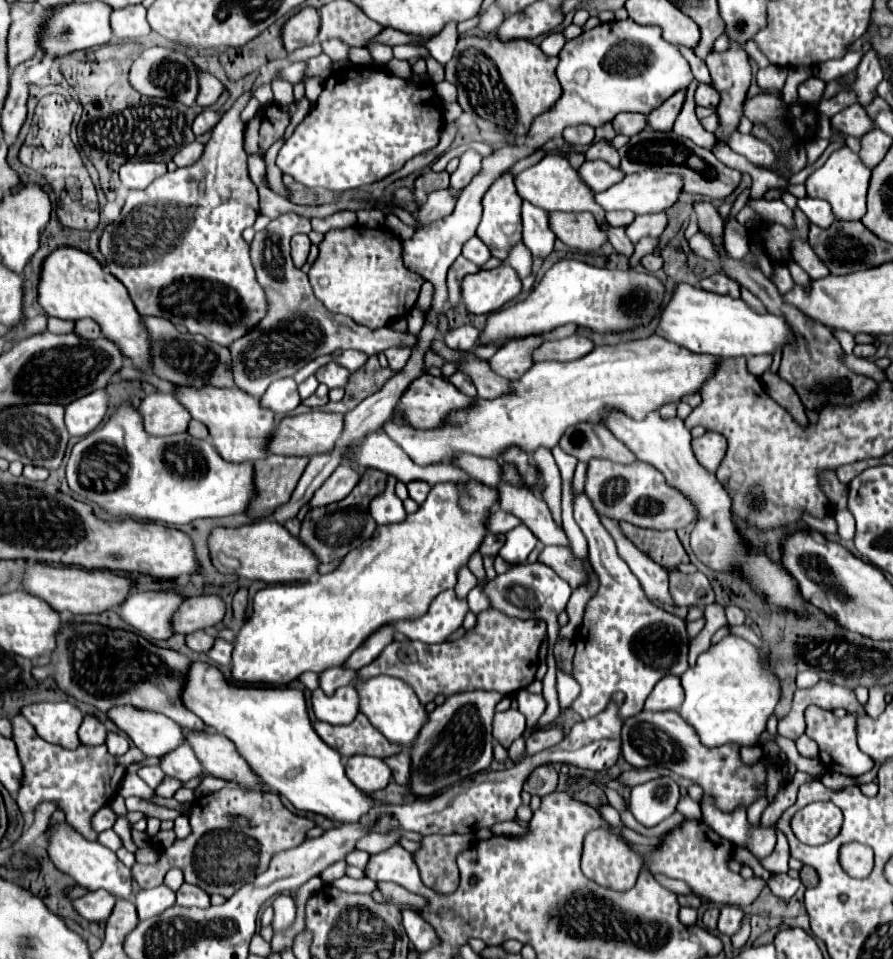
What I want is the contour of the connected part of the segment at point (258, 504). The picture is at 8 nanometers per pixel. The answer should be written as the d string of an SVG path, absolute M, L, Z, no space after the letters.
M270 454L266 460L254 462L254 482L258 496L254 496L248 514L252 518L270 516L280 504L290 500L308 460L298 456Z

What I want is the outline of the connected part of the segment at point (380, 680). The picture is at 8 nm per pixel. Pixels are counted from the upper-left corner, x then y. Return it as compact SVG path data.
M374 676L370 680L360 680L354 684L360 698L360 712L370 720L370 724L380 730L390 742L398 742L404 748L410 748L412 740L418 736L426 722L426 710L422 708L414 690L398 678L392 676Z

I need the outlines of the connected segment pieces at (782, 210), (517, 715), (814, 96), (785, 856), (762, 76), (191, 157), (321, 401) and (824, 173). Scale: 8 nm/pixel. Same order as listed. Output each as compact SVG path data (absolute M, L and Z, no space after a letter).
M750 200L748 202L760 216L762 220L772 220L776 224L782 224L786 228L792 228L794 218L792 218L792 210L782 204L782 200Z
M506 710L494 716L494 740L498 740L506 750L510 744L524 734L526 728L526 718L520 710Z
M812 76L812 78L804 80L804 82L798 86L798 98L800 98L802 102L808 102L808 104L820 102L824 88L826 88L826 82L822 82L820 78Z
M776 830L776 836L778 836L778 842L776 842L774 852L772 856L764 858L762 864L766 870L774 872L774 874L780 874L780 872L788 872L788 860L790 860L790 852L788 852L788 841L786 836L782 832Z
M768 66L768 68L758 70L756 80L758 80L758 86L760 86L760 88L778 92L778 90L782 90L782 86L784 86L784 82L786 82L786 76L788 76L788 68Z
M192 142L190 146L184 146L176 156L174 156L174 162L176 162L176 166L188 166L188 164L194 164L194 162L198 162L200 160L200 156L202 156L202 152L204 152L204 144L200 144L200 142Z
M320 384L318 390L310 398L302 400L302 404L306 404L306 406L324 406L326 402L328 402L328 388L324 384Z
M848 146L838 148L830 154L826 164L814 170L806 180L806 190L812 198L822 198L832 206L832 212L838 220L860 220L866 214L866 190L870 182L870 168L866 168L858 154Z

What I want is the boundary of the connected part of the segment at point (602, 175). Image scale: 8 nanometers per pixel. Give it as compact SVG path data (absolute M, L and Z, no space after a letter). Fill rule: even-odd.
M586 160L580 166L580 176L586 184L590 184L594 192L604 192L610 186L618 184L624 178L624 172L620 168L610 168L610 164L606 164L604 160Z

